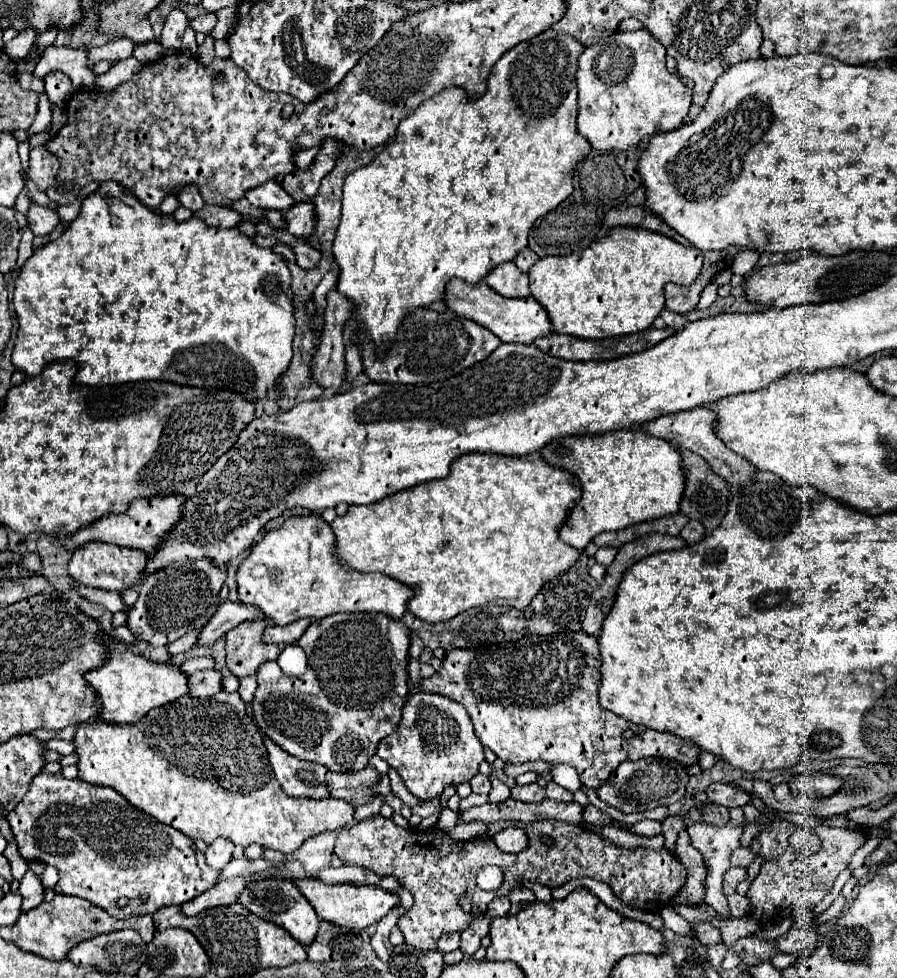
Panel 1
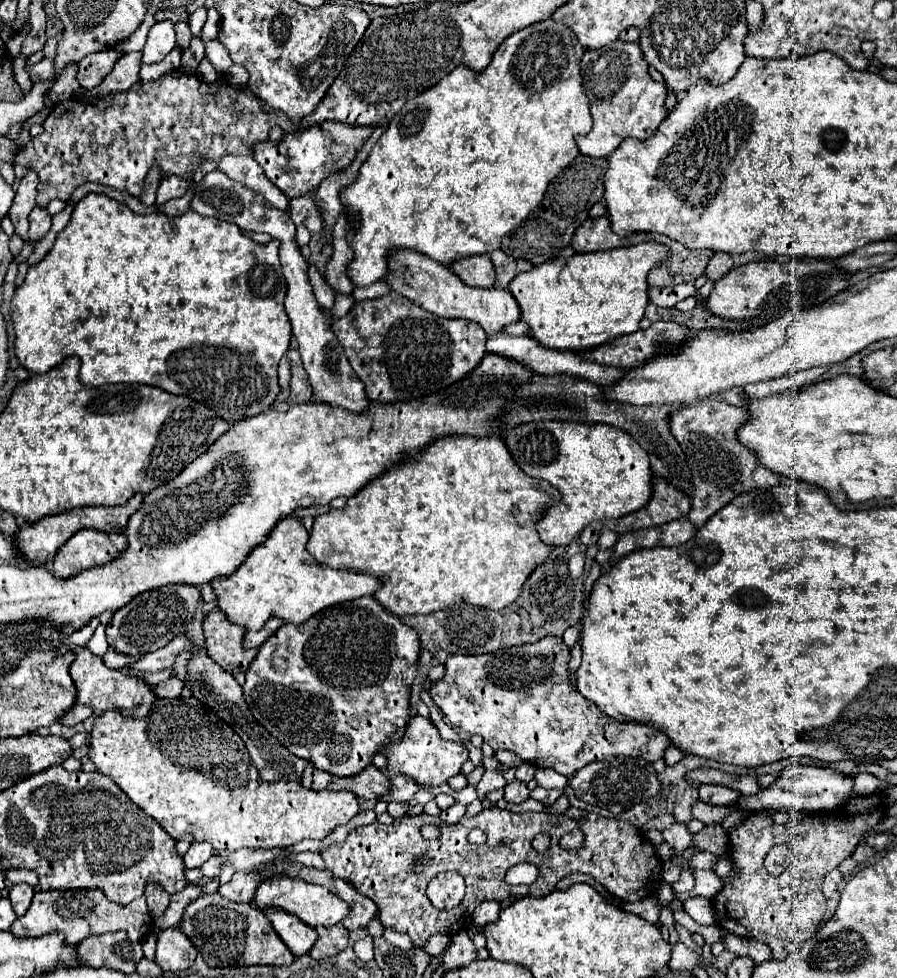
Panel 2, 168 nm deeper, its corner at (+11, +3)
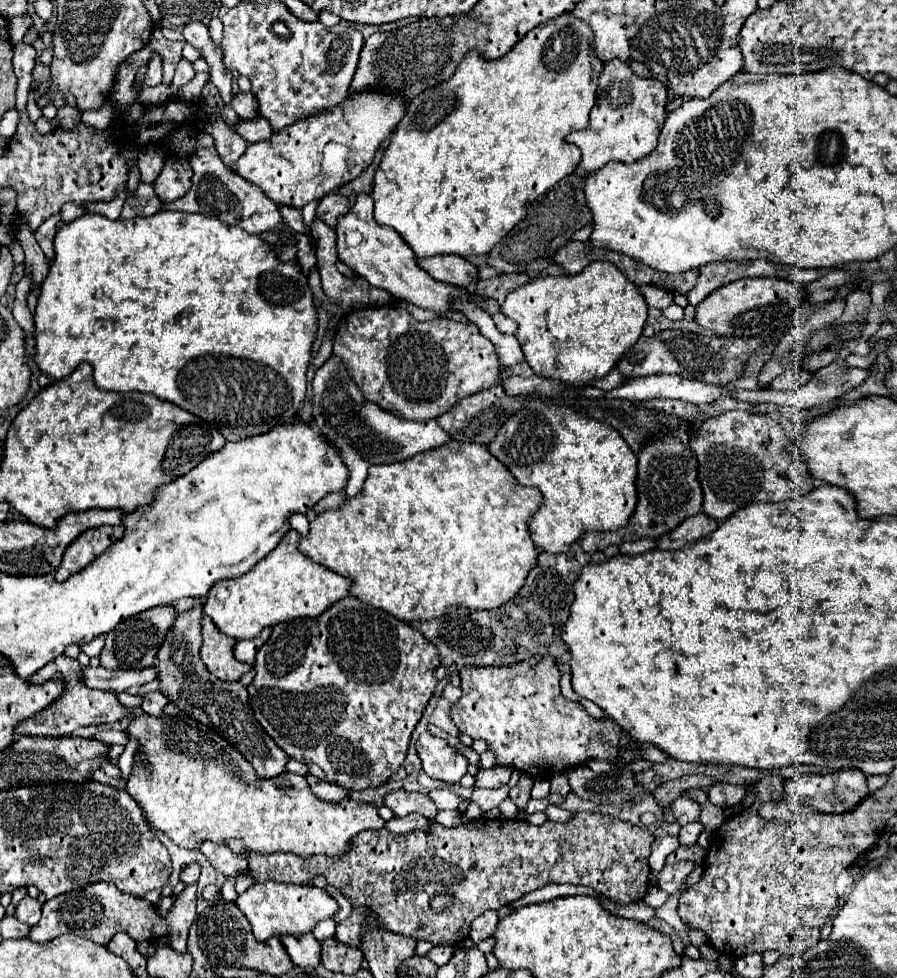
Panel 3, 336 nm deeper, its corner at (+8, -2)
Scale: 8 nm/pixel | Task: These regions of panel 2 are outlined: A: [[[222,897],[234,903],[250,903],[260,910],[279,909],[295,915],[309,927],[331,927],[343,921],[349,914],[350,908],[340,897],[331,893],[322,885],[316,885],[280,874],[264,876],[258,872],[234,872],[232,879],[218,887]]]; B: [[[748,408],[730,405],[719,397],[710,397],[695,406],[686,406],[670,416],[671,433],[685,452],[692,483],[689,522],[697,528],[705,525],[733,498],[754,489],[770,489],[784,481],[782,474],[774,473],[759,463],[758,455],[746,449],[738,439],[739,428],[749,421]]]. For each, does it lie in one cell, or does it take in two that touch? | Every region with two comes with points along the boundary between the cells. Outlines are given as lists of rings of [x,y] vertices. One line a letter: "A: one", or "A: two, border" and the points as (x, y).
A: two, border (268, 877), (256, 887), (250, 902)
B: one

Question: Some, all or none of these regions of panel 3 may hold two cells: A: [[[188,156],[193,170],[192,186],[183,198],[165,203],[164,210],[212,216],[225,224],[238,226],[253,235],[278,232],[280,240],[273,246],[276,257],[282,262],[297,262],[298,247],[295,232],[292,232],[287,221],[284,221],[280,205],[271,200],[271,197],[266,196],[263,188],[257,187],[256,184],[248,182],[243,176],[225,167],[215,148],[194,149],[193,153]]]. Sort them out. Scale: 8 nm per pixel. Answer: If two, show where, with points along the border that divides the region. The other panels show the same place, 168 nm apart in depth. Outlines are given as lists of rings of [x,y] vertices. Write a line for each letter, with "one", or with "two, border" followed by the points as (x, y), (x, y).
A: one

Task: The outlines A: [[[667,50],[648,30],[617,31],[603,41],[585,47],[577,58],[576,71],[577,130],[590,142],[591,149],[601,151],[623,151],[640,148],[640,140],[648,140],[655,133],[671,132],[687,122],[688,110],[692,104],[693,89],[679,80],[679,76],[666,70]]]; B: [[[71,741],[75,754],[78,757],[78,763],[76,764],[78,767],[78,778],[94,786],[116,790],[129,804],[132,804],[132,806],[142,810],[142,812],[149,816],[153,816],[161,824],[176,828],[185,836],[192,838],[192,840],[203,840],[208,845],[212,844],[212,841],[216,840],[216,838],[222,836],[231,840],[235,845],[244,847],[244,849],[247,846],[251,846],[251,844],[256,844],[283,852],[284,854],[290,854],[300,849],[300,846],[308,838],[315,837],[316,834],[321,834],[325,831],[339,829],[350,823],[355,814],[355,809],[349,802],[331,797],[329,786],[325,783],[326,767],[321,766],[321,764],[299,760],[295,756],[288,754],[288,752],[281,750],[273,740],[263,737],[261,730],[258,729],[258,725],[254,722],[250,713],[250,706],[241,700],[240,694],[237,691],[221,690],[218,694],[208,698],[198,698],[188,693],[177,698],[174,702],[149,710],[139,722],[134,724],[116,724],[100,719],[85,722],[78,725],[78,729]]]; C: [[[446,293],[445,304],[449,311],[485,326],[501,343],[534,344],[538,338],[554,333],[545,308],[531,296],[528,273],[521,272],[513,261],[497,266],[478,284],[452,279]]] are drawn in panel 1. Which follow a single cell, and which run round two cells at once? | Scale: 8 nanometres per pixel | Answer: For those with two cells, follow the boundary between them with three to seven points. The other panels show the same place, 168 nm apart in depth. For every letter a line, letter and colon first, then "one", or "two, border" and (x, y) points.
A: one
B: two, border (263, 737), (263, 743), (267, 750), (276, 781), (286, 793), (293, 797), (330, 797)
C: two, border (483, 281), (502, 295), (515, 297), (530, 296)

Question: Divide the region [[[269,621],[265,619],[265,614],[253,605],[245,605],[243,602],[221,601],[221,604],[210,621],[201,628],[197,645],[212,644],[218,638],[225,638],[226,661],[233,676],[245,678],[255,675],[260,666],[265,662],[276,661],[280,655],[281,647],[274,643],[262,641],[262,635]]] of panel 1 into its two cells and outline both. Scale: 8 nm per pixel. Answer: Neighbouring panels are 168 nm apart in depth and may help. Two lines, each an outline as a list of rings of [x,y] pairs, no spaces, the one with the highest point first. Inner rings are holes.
[[[221,601],[221,604],[210,621],[201,628],[197,645],[212,644],[218,638],[232,630],[237,624],[246,621],[265,621],[265,614],[253,605],[245,605],[243,602]]]
[[[255,620],[237,624],[225,634],[226,661],[233,676],[255,675],[265,662],[276,661],[281,647],[262,641],[269,621]]]

